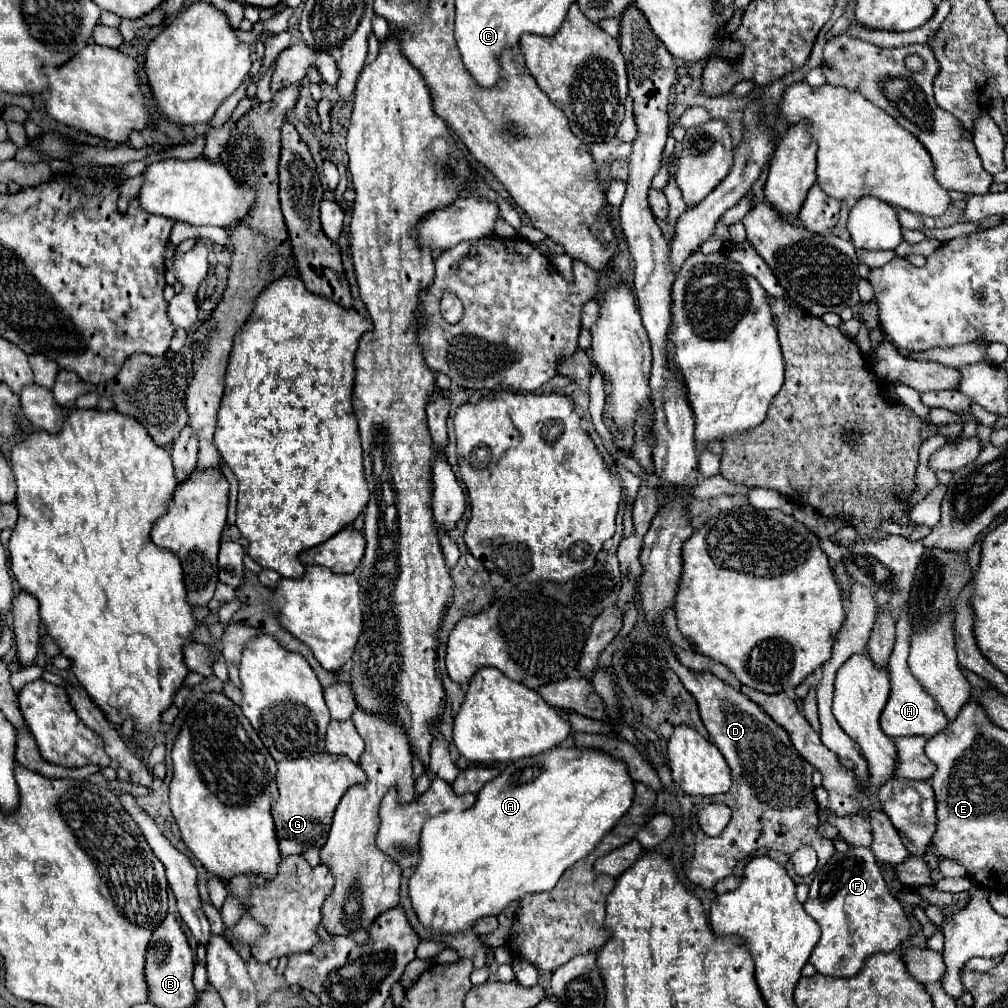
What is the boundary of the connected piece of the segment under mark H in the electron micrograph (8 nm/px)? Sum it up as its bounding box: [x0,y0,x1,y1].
[880,607,948,737]

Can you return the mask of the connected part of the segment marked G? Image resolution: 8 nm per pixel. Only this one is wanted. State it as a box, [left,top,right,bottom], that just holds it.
[272,751,364,855]

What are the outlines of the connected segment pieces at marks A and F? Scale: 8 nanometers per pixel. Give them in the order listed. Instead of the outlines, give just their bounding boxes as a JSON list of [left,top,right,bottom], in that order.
[[408,747,634,933],[804,845,910,977]]

